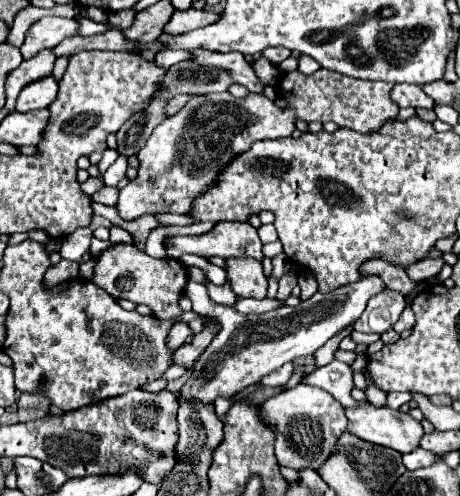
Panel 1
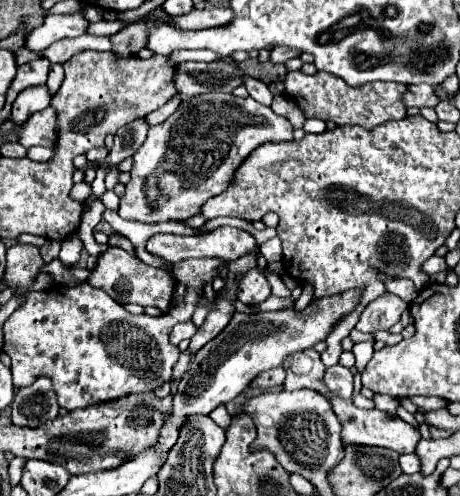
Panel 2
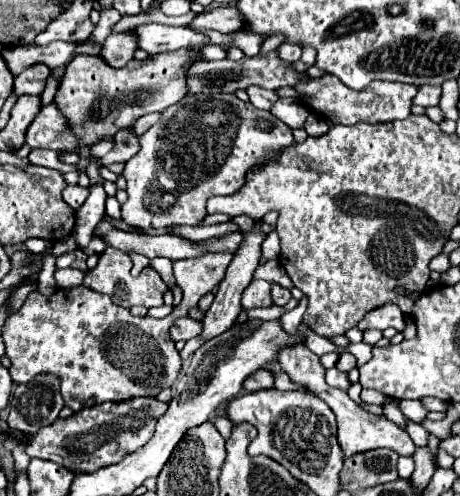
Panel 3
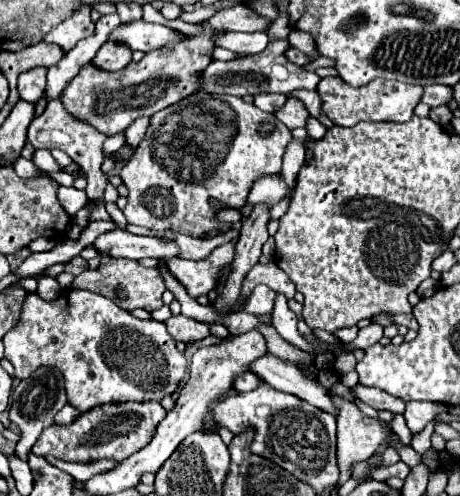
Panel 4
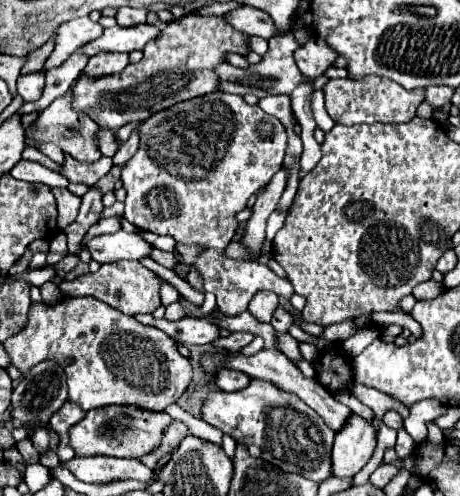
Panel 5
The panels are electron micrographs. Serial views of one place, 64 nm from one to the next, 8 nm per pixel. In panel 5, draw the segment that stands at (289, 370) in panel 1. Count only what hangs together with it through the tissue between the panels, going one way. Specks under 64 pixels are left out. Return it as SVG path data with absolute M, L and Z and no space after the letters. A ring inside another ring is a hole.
M228 370L228 372L224 372L224 376L220 376L220 384L218 384L218 388L226 390L226 392L238 392L238 390L248 388L250 380L252 380L252 378L250 378L248 374L244 374L244 372Z

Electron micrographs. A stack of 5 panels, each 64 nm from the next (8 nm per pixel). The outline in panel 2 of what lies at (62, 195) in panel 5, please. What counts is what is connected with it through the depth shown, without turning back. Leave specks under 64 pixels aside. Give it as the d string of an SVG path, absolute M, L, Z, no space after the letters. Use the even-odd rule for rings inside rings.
M88 182L74 184L74 188L72 188L72 192L70 192L70 196L72 196L74 200L80 200L80 202L86 202L86 200L90 198L90 194L92 194L92 184L88 184Z

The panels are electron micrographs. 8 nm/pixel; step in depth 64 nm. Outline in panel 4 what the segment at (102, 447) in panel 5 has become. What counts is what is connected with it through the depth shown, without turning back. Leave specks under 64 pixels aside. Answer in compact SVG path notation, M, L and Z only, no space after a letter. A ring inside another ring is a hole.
M124 402L124 404L104 404L80 414L72 424L60 426L52 424L44 428L32 452L36 456L54 456L68 462L98 462L98 460L124 460L130 454L138 452L152 440L154 428L166 416L166 410L160 402Z

